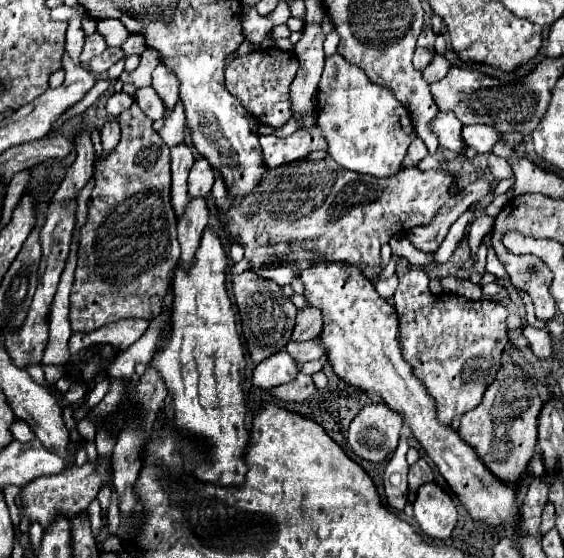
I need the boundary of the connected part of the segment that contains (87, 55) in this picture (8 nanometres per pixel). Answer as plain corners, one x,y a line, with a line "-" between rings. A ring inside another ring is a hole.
95,32
95,34
87,36
85,38
85,44
83,44
83,50
81,50
81,56
79,56
81,64
87,64
93,56
101,54
105,48
107,48
107,44
105,44
105,38
101,34

